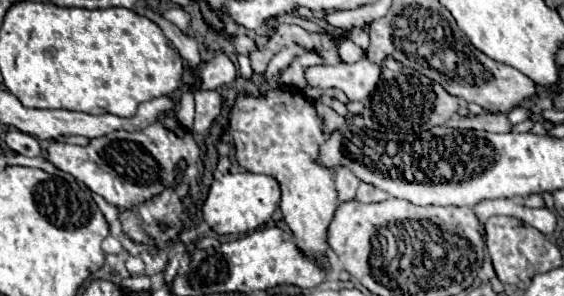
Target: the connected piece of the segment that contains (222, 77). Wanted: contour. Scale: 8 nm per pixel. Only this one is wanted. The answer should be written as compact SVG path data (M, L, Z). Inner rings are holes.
M217 54L203 68L203 86L207 86L209 90L219 88L221 84L229 84L235 78L237 78L237 68L227 54Z

